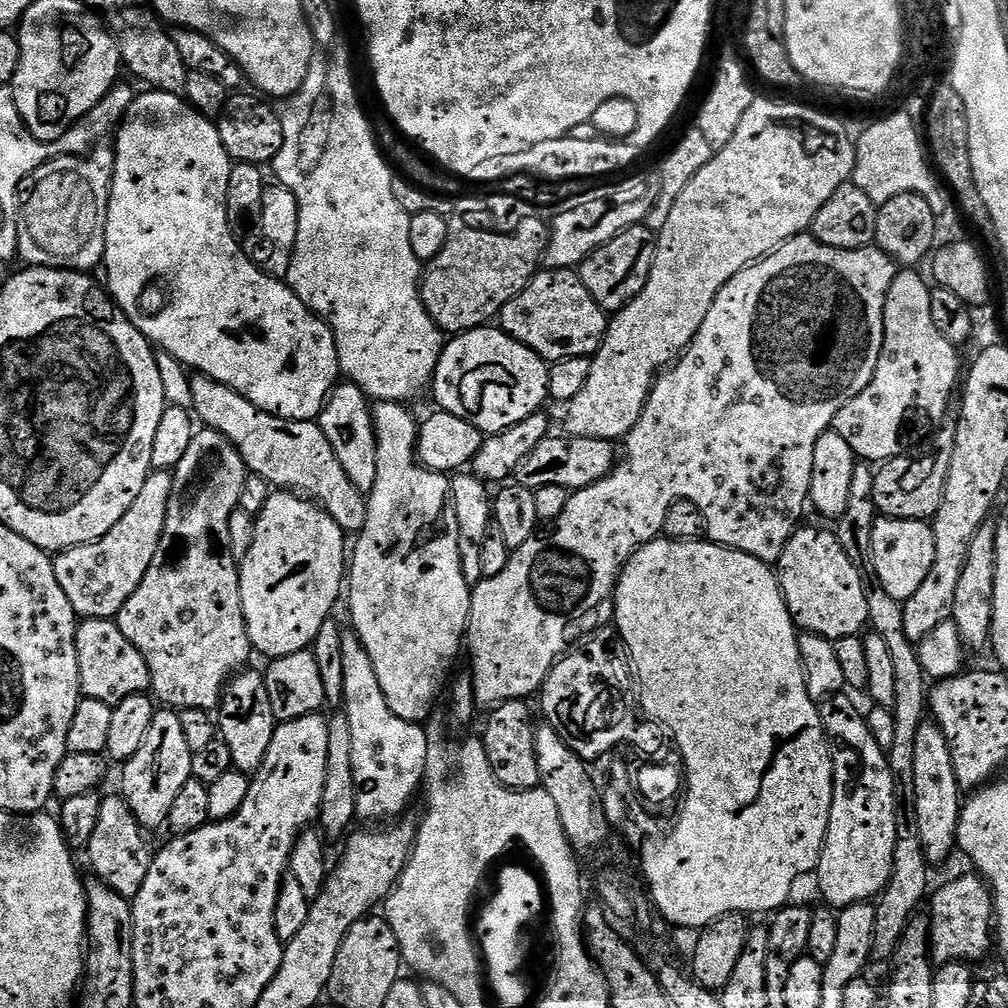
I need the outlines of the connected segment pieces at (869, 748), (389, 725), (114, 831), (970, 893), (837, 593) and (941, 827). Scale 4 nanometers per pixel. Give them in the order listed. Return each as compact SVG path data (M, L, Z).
M840 698L833 699L830 704L832 709L823 713L824 731L834 745L834 771L830 822L818 865L823 903L837 910L879 897L888 885L888 879L892 877L892 859L896 845L896 779L888 769L885 749L874 738L867 719L861 713L859 716L844 708L842 701Z
M355 634L341 635L342 640L342 678L344 679L344 699L342 712L348 716L351 737L353 738L353 776L356 791L356 815L360 820L372 818L395 819L396 814L411 800L416 791L421 791L426 766L427 738L420 724L398 718L390 706L386 706L386 694L378 686L378 674L370 663L370 654L362 646Z
M105 795L100 801L98 810L98 826L94 826L94 834L86 849L88 860L97 872L99 879L114 891L132 901L142 890L142 882L146 882L146 874L152 865L154 847L148 841L149 833L136 821L128 803L119 795Z
M979 875L960 876L944 884L931 897L928 925L930 956L937 965L980 960L994 948L994 901L992 890Z
M807 526L797 528L796 533L788 539L788 544L784 548L778 565L778 575L780 588L786 598L786 606L790 610L792 621L795 622L797 629L814 632L835 642L847 636L861 635L869 627L866 578L846 554L835 531L828 529L827 532L824 528L807 528Z
M932 718L925 719L924 724L918 726L918 735L914 737L914 798L922 850L929 865L936 866L951 854L952 848L954 852L957 847L956 831L960 825L962 789L954 770L950 742Z

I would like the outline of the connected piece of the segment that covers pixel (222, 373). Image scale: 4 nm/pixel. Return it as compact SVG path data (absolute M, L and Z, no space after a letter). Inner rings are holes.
M144 90L137 95L135 102L124 116L123 124L114 133L114 151L116 165L108 199L106 250L102 268L103 271L108 271L107 291L126 314L128 321L159 351L169 352L193 373L209 376L212 380L230 386L238 394L242 394L242 398L254 402L258 410L287 420L316 420L328 403L333 388L341 379L336 339L331 328L292 293L283 279L267 276L257 264L252 263L251 255L240 249L240 244L232 233L235 232L234 225L228 221L228 207L224 201L226 186L230 186L230 170L234 162L228 156L226 146L222 146L219 127L181 97L169 92Z

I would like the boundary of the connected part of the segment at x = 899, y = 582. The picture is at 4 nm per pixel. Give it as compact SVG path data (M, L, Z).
M880 516L874 526L874 542L872 543L872 565L876 571L875 579L879 587L890 594L890 598L901 602L908 600L926 582L926 574L930 574L930 566L934 566L934 550L936 539L932 533L932 525L927 520L892 520L888 516Z

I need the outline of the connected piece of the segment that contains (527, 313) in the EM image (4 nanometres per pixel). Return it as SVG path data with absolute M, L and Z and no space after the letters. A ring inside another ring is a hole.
M554 268L537 272L534 279L526 286L526 290L522 290L513 300L506 302L498 317L499 327L509 332L530 350L537 352L545 362L595 356L604 341L604 335L608 332L608 321L609 317L604 309L598 306L598 302L594 302L594 298L590 298L590 290L582 286L579 271L570 268Z

